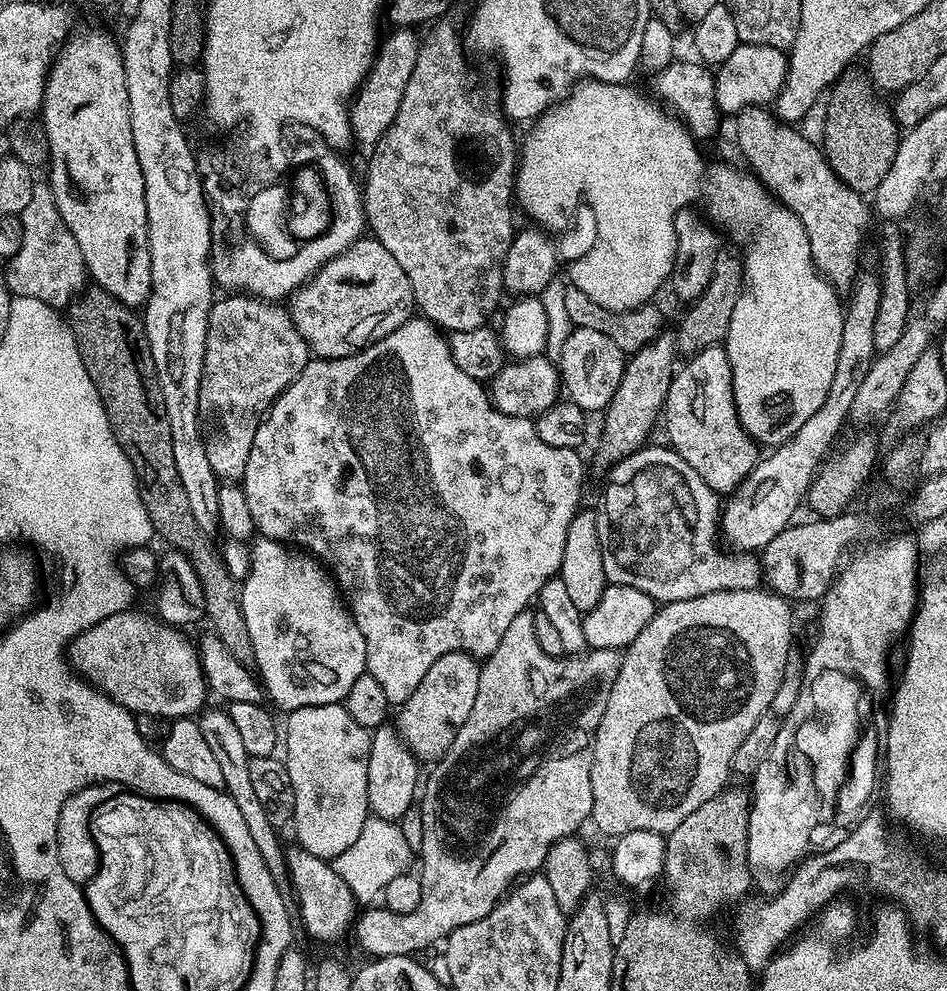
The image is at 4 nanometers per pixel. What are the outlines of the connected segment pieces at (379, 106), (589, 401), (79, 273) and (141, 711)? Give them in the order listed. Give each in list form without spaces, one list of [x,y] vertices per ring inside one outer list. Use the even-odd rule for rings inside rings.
[[[398,26],[392,31],[394,32],[389,37],[387,35],[381,41],[377,49],[376,60],[367,78],[361,84],[360,91],[352,97],[350,105],[353,137],[366,148],[375,147],[394,120],[398,106],[401,105],[406,84],[414,72],[418,50],[422,43],[421,33],[418,34],[419,31],[415,27]]]
[[[573,327],[570,338],[566,338],[558,354],[562,388],[566,396],[568,392],[567,399],[577,404],[585,414],[603,413],[614,398],[614,390],[618,390],[618,382],[622,382],[625,363],[625,352],[614,346],[606,334],[598,334],[598,330]]]
[[[38,182],[34,186],[34,194],[26,210],[20,212],[18,223],[20,245],[6,265],[8,291],[13,296],[38,298],[57,310],[67,309],[85,291],[89,279],[88,267],[84,264],[82,250],[74,234],[70,234],[70,226],[66,226],[47,183]]]
[[[125,610],[115,612],[99,620],[90,630],[73,638],[66,649],[66,655],[75,671],[89,684],[104,692],[111,700],[123,708],[143,716],[165,716],[171,722],[181,718],[192,718],[205,707],[204,699],[209,699],[208,679],[200,665],[200,654],[195,643],[183,636],[179,627],[165,624],[155,615]]]

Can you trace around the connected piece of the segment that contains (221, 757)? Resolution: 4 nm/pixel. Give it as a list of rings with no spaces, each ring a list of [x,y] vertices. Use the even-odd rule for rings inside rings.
[[[223,707],[210,708],[199,713],[198,723],[202,735],[206,737],[206,746],[210,746],[210,751],[216,755],[218,766],[222,769],[223,791],[231,796],[232,801],[238,806],[238,810],[242,810],[242,818],[246,818],[246,830],[250,830],[250,838],[254,838],[254,846],[258,846],[258,854],[262,854],[276,884],[281,890],[287,889],[290,881],[286,848],[285,845],[280,845],[280,836],[276,833],[279,832],[277,825],[272,824],[270,818],[266,818],[266,810],[262,810],[262,802],[258,802],[258,797],[254,794],[254,786],[250,779],[252,757],[248,755],[246,746],[238,734],[238,729],[234,727],[234,722],[230,722],[227,711]]]

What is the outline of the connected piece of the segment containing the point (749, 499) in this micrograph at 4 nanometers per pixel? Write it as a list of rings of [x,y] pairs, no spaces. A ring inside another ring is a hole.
[[[861,271],[850,289],[849,300],[846,300],[844,308],[838,366],[834,366],[834,379],[830,381],[830,390],[826,390],[826,402],[822,402],[822,406],[818,406],[818,410],[806,418],[798,434],[791,436],[784,444],[773,447],[769,451],[772,453],[769,456],[767,453],[757,463],[756,469],[736,487],[736,491],[723,501],[720,528],[723,543],[729,549],[751,553],[764,549],[784,528],[793,523],[792,515],[799,510],[800,504],[802,508],[805,503],[816,470],[829,455],[828,447],[832,439],[843,430],[844,423],[849,423],[850,406],[877,353],[874,346],[874,318],[882,298],[881,283],[878,276],[876,278],[870,272]]]

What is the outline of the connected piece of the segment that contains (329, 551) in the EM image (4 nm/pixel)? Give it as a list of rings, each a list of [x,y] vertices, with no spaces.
[[[413,318],[407,320],[402,326],[398,326],[390,334],[386,334],[378,342],[374,342],[369,348],[361,352],[355,352],[352,356],[343,356],[333,360],[321,360],[319,358],[309,359],[307,366],[294,378],[294,382],[272,403],[265,417],[261,420],[258,430],[254,434],[254,446],[250,446],[250,458],[246,462],[246,470],[242,477],[242,487],[246,494],[246,502],[250,505],[250,515],[254,517],[256,531],[270,540],[279,540],[281,544],[295,545],[297,549],[307,550],[315,556],[325,568],[329,569],[346,601],[348,610],[356,619],[358,630],[362,630],[362,638],[366,638],[366,662],[369,672],[386,693],[389,705],[402,706],[414,690],[418,690],[418,682],[426,675],[426,670],[442,658],[442,654],[451,652],[469,652],[477,658],[487,658],[491,652],[498,650],[498,642],[502,642],[502,634],[506,634],[510,622],[518,618],[518,614],[529,611],[528,603],[539,597],[542,586],[547,580],[553,579],[559,573],[562,566],[562,554],[566,551],[566,534],[570,530],[570,522],[576,516],[580,504],[580,491],[584,488],[584,464],[580,461],[581,453],[575,448],[563,448],[562,446],[546,446],[542,438],[538,438],[538,430],[535,423],[526,416],[507,416],[502,414],[492,405],[492,397],[489,389],[481,381],[470,377],[455,364],[451,356],[449,337],[441,329],[437,328],[431,320]]]

